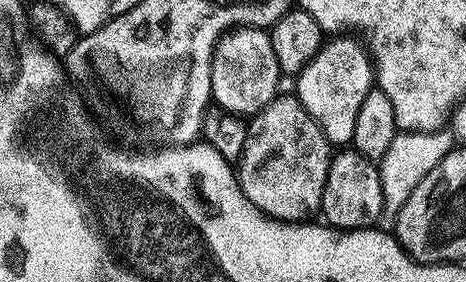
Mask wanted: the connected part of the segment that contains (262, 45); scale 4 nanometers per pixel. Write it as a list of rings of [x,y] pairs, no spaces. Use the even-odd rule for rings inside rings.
[[[233,27],[216,40],[210,81],[212,99],[221,110],[241,117],[256,115],[276,98],[281,90],[280,79],[282,80],[282,72],[278,57],[274,57],[272,36],[265,28]]]

